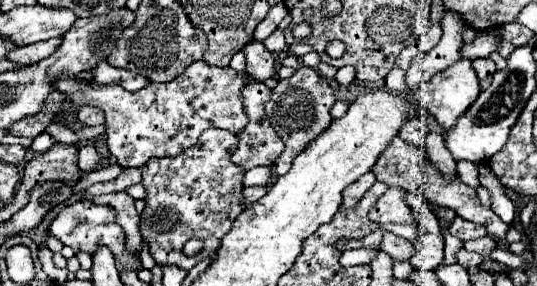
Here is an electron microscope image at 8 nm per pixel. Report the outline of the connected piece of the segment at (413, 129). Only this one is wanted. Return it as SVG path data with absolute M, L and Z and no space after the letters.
M418 116L410 118L410 122L406 122L406 126L402 126L400 130L400 138L412 146L424 146L426 134L428 134L428 124Z

